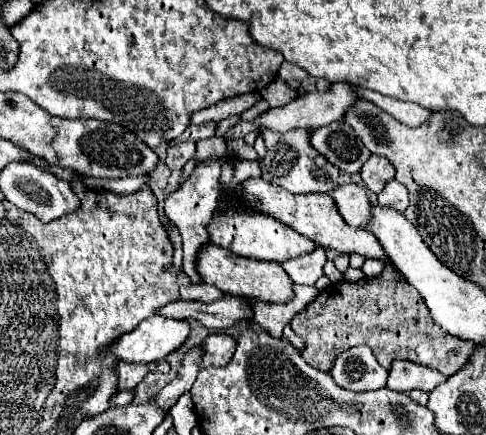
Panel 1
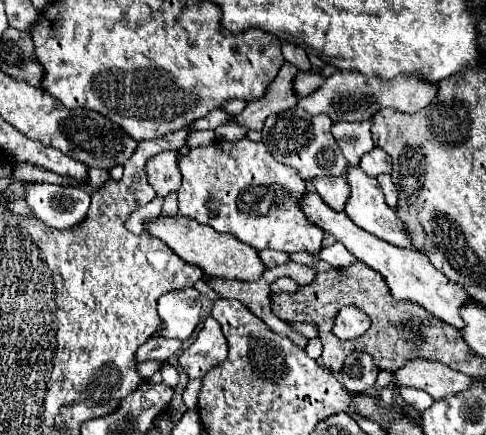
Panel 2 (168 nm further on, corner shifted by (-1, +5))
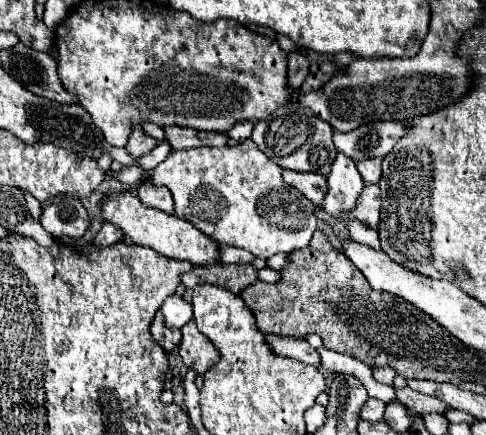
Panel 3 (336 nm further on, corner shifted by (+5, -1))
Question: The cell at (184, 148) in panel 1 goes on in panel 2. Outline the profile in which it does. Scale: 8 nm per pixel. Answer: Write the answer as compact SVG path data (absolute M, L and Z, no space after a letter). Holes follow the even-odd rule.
M162 151L146 163L148 183L156 191L156 197L166 197L168 193L178 191L182 179L178 169L178 157L178 151Z

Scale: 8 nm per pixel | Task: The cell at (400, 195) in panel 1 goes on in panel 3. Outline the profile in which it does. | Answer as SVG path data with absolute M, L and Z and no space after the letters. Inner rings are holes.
M366 185L364 191L362 191L362 197L360 197L360 203L356 205L352 217L364 219L370 227L378 227L378 223L380 223L380 205L382 205L380 187L378 185Z

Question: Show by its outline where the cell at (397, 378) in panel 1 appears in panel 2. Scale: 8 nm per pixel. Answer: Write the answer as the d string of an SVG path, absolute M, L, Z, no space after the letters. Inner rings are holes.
M414 359L402 369L396 371L396 385L412 385L426 393L430 393L436 401L454 393L460 393L462 389L470 389L470 377L450 369L450 367L436 367L434 361Z

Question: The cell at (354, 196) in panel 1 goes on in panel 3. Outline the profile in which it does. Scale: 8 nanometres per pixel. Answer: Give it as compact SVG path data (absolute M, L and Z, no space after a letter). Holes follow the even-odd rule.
M284 169L284 181L288 185L292 185L294 189L298 189L316 207L320 207L324 203L324 197L326 197L326 191L328 191L328 183L326 183L324 175L318 175L318 173L298 173L298 171Z

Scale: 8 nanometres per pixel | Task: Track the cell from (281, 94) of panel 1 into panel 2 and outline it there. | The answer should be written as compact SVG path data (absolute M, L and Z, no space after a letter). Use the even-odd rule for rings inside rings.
M300 71L294 79L294 89L298 93L298 97L306 97L310 95L314 89L318 89L318 85L322 85L326 77L320 71Z

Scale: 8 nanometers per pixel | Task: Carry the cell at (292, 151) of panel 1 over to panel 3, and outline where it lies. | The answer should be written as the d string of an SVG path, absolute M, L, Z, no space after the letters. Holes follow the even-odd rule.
M284 105L278 107L268 119L262 119L254 125L252 141L264 151L274 163L292 171L320 173L324 177L330 175L330 167L336 159L336 149L332 143L332 127L318 119L312 109L302 105Z

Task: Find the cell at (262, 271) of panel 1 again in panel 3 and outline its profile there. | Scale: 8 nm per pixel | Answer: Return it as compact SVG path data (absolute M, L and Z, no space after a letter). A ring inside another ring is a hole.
M130 191L112 193L102 205L102 217L106 221L114 223L116 227L120 227L130 243L146 245L146 247L158 251L164 257L170 257L170 259L176 259L176 261L188 261L194 267L222 265L220 263L220 243L218 241L210 239L208 235L204 235L202 231L192 227L192 223L188 223L188 221L184 221L176 215L168 215L160 209L144 207L140 203L140 199Z

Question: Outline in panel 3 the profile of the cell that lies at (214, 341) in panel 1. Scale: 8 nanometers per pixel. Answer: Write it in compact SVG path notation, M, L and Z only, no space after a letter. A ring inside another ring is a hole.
M190 321L182 327L182 341L180 341L178 353L184 365L196 371L198 375L204 375L220 361L220 353L216 351L212 341L208 341L208 337L198 331L196 321Z

